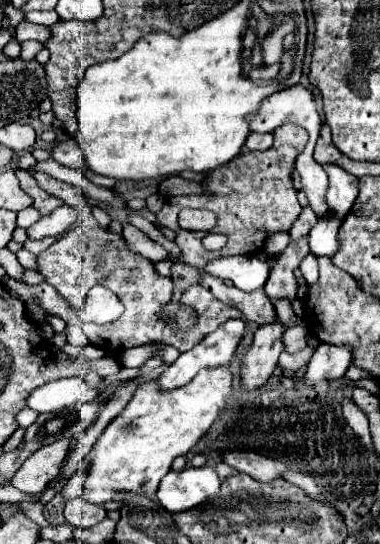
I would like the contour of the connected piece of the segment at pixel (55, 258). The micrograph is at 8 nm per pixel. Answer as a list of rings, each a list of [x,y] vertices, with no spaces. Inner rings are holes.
[[[35,172],[33,176],[45,192],[49,192],[51,196],[55,196],[55,198],[63,200],[65,204],[79,210],[79,224],[71,232],[65,232],[65,236],[59,238],[55,244],[51,244],[43,254],[39,254],[39,272],[77,310],[83,310],[89,288],[93,288],[97,284],[115,292],[115,296],[125,306],[123,316],[111,324],[83,326],[83,332],[93,346],[97,346],[109,354],[109,352],[123,352],[127,348],[135,348],[135,346],[141,346],[147,342],[165,342],[165,344],[175,346],[179,352],[185,352],[185,350],[191,350],[195,344],[199,344],[207,334],[217,330],[225,320],[241,318],[239,310],[219,302],[203,286],[195,284],[195,286],[189,286],[187,290],[183,290],[183,304],[191,306],[199,314],[199,326],[195,326],[189,332],[181,332],[181,330],[171,330],[165,324],[155,324],[155,314],[173,296],[173,290],[175,290],[173,280],[161,276],[149,258],[135,254],[127,246],[127,242],[121,234],[115,234],[109,228],[101,228],[99,222],[91,214],[89,200],[83,196],[83,192],[77,186],[61,182],[45,172]]]

